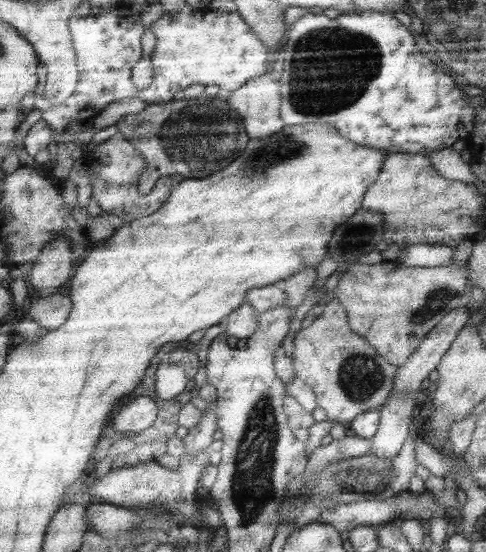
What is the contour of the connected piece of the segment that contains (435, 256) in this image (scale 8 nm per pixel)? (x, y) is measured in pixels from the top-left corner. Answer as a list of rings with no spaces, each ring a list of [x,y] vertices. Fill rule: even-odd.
[[[414,244],[400,250],[398,264],[418,266],[418,268],[434,268],[446,266],[452,260],[454,248],[446,244]]]

